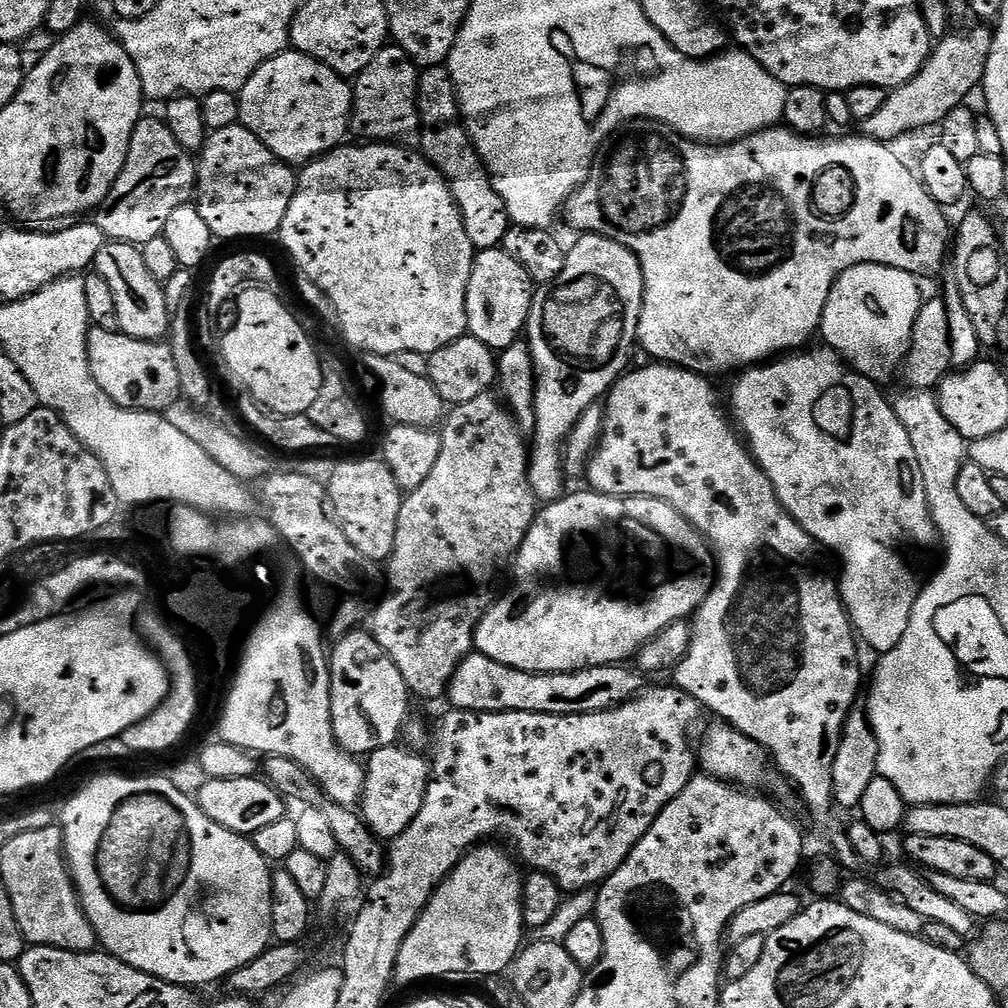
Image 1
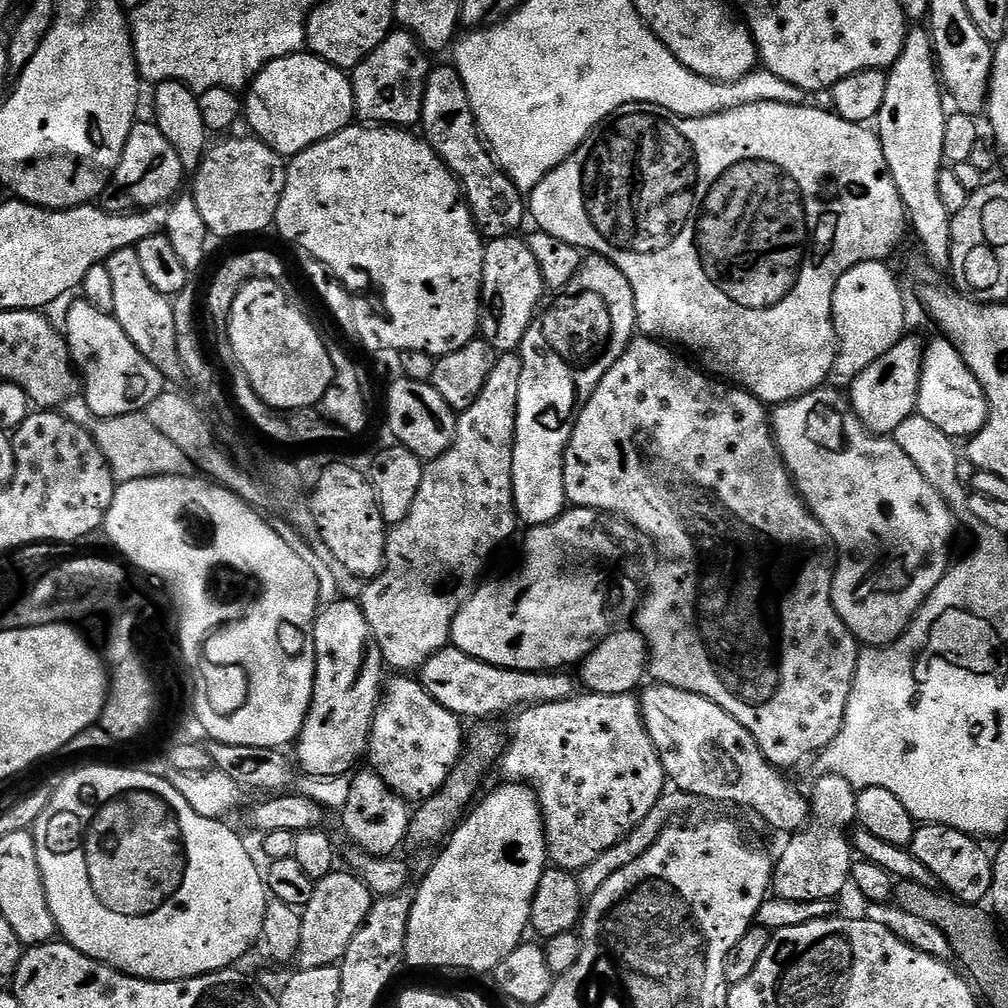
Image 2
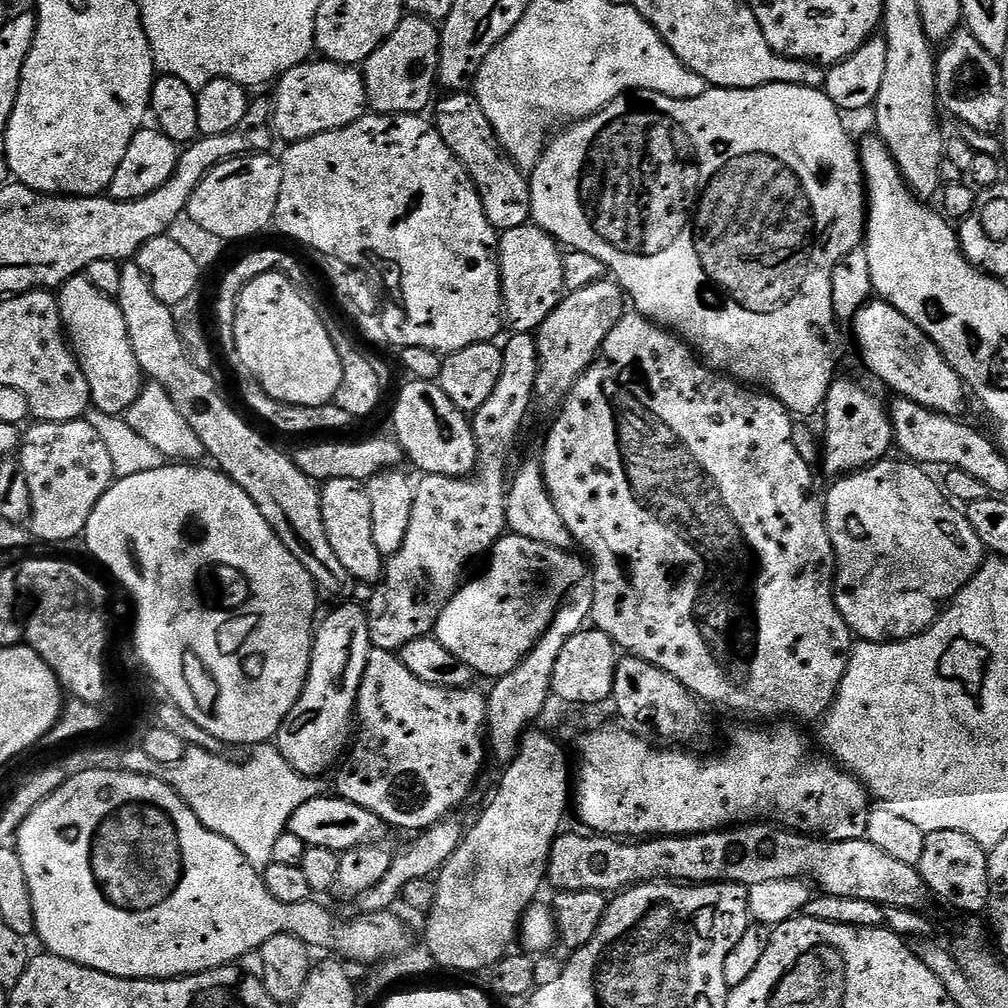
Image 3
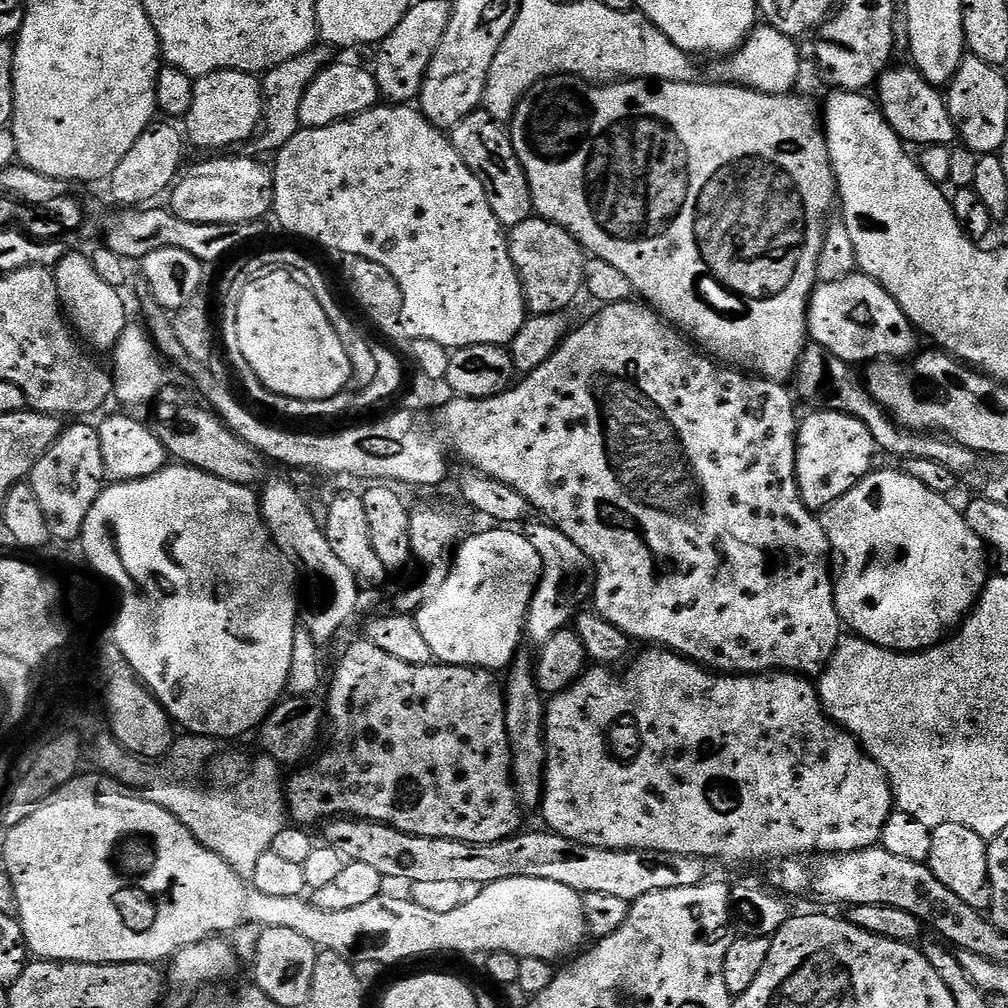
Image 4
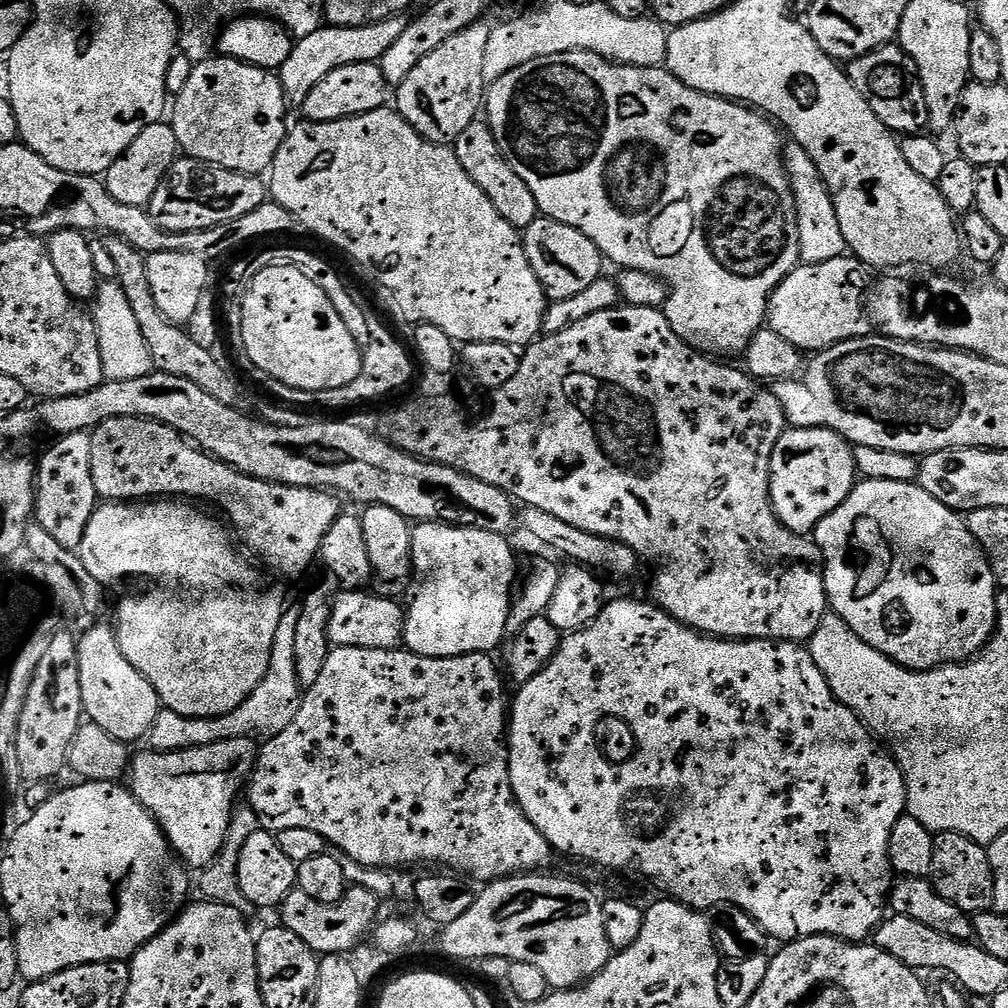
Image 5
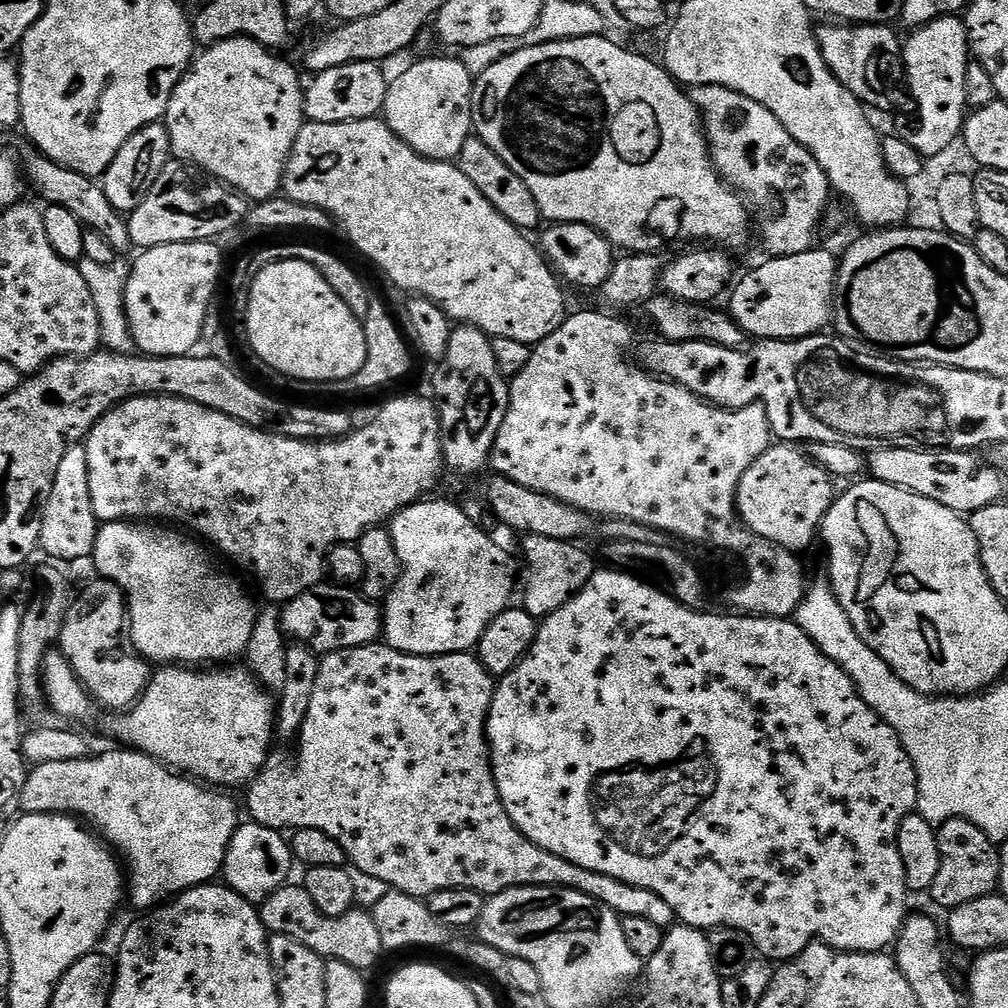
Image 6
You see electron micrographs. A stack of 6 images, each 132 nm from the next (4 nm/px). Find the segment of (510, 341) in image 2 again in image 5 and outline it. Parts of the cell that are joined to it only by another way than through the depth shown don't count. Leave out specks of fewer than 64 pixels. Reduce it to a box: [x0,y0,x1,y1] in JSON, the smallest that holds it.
[522,218,606,301]

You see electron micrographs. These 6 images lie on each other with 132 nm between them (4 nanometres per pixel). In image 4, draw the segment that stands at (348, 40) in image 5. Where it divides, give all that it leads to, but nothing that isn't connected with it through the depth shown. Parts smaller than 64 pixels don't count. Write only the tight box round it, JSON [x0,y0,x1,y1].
[250,50,329,152]

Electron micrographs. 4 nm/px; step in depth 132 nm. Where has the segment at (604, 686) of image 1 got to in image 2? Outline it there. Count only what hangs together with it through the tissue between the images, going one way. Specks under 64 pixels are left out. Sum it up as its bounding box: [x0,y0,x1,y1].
[418,646,578,718]

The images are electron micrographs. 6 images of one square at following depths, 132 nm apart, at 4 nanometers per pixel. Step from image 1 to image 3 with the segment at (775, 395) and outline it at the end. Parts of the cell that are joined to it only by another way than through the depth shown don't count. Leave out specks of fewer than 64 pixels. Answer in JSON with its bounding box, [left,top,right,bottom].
[826,458,986,641]

